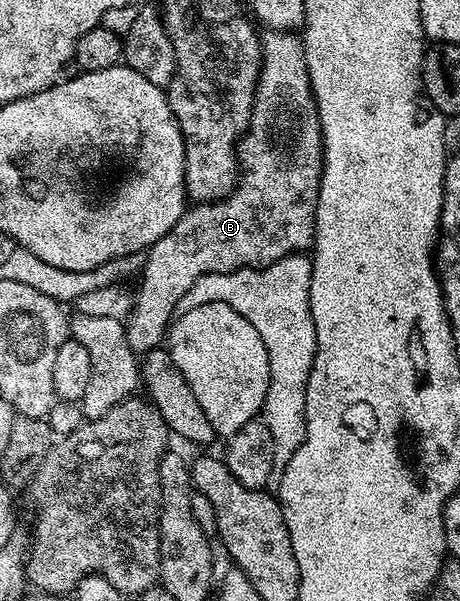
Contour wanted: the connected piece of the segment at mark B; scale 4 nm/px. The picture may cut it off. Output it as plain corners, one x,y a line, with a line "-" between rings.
286,31
263,32
256,100
248,129
236,145
236,162
236,187
225,199
189,206
174,229
147,248
144,269
138,279
140,288
136,291
136,300
132,303
132,312
126,318
124,328
131,351
147,353
165,342
166,332
174,319
172,303
179,304
198,277
240,271
243,267
268,267
282,257
307,252
313,246
318,189
324,168
324,142
316,99
312,96
312,86
308,80
304,44
295,34

